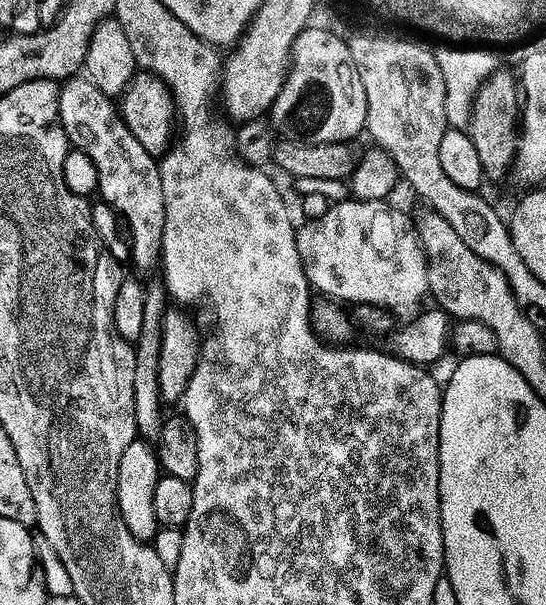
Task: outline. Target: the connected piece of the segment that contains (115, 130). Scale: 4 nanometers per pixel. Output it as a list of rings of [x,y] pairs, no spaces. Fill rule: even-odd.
[[[86,76],[68,77],[60,85],[58,98],[58,112],[62,120],[62,128],[66,132],[68,143],[78,152],[83,152],[97,167],[98,195],[100,199],[110,205],[116,215],[125,225],[129,237],[129,256],[131,262],[143,272],[155,267],[160,263],[162,257],[162,242],[164,234],[165,208],[164,190],[161,188],[160,170],[156,157],[148,154],[141,146],[141,142],[129,133],[122,116],[109,97],[98,90]]]

